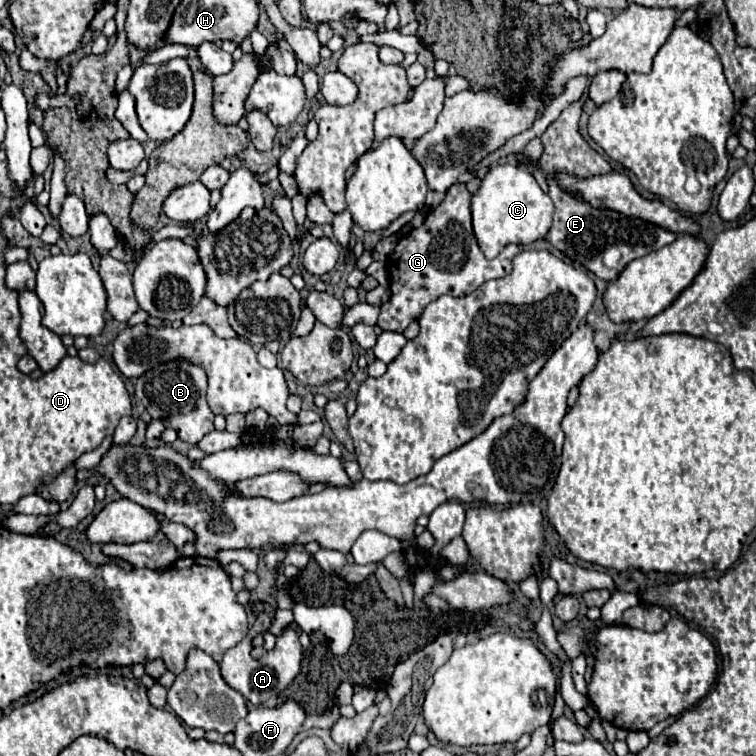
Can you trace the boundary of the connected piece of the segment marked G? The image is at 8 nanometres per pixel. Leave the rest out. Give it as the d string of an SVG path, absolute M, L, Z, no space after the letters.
M451 185L445 201L435 207L419 229L405 233L391 259L387 261L391 277L391 299L381 305L379 327L383 331L405 331L411 321L419 319L423 309L441 295L465 297L489 279L505 277L511 271L511 259L521 251L519 245L507 245L495 259L487 259L471 229L469 211L471 193L465 185Z

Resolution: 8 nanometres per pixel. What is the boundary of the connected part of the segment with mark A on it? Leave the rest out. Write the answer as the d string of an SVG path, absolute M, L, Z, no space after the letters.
M267 613L257 615L257 621L255 621L253 627L249 629L247 637L245 637L241 643L237 643L235 647L231 647L231 649L225 653L223 661L219 663L223 679L225 679L233 689L237 689L237 691L239 691L249 703L253 703L253 705L263 705L263 703L273 701L273 699L297 677L297 673L299 673L299 669L301 669L303 647L301 647L301 643L299 643L297 631L295 631L293 627L285 627L283 633L277 637L275 647L273 647L269 653L265 653L261 659L257 659L257 657L251 655L251 651L253 651L253 649L251 649L251 639L253 639L255 635L267 631L269 625L271 625L271 617L269 617Z

